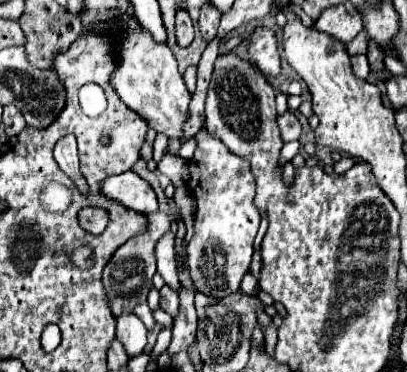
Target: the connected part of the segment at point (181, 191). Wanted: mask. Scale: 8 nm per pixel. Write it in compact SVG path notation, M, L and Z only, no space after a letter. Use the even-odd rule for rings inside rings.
M177 187L175 189L175 195L173 195L173 201L177 203L177 207L181 209L181 215L183 215L183 221L185 221L185 227L187 227L187 235L185 235L185 241L189 241L193 237L193 219L195 219L195 211L193 211L193 201L191 201L191 195L185 187Z

